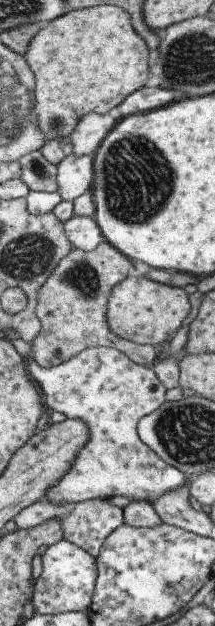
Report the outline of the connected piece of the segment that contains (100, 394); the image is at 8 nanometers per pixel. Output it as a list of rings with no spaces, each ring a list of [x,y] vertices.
[[[97,346],[94,348],[86,349],[84,352],[79,353],[78,356],[72,357],[71,360],[66,361],[64,364],[53,366],[50,368],[41,367],[34,360],[32,353],[29,355],[29,359],[27,360],[29,363],[28,371],[33,374],[34,380],[37,381],[39,385],[41,385],[41,389],[44,389],[45,399],[48,411],[59,411],[63,413],[67,418],[72,420],[81,420],[83,423],[90,429],[90,433],[92,435],[93,440],[97,440],[95,444],[85,446],[75,458],[71,469],[65,473],[65,475],[60,479],[60,482],[57,482],[55,485],[52,485],[46,491],[46,497],[50,502],[56,502],[57,505],[62,504],[79,504],[81,502],[86,502],[87,500],[91,500],[92,498],[105,498],[106,496],[115,496],[115,495],[123,495],[126,497],[130,497],[133,501],[123,508],[123,524],[135,526],[138,528],[156,528],[164,523],[161,519],[159,513],[155,507],[153,507],[153,502],[159,497],[163,496],[165,491],[171,491],[176,487],[182,486],[185,483],[186,477],[173,466],[170,466],[164,459],[161,459],[160,455],[157,455],[151,447],[149,447],[141,438],[140,433],[138,432],[138,425],[141,420],[144,419],[145,416],[148,416],[150,413],[157,411],[163,405],[165,401],[165,385],[163,382],[157,377],[153,366],[144,366],[139,365],[137,362],[134,362],[132,358],[128,355],[125,355],[121,350],[112,348],[112,347],[103,347]]]

